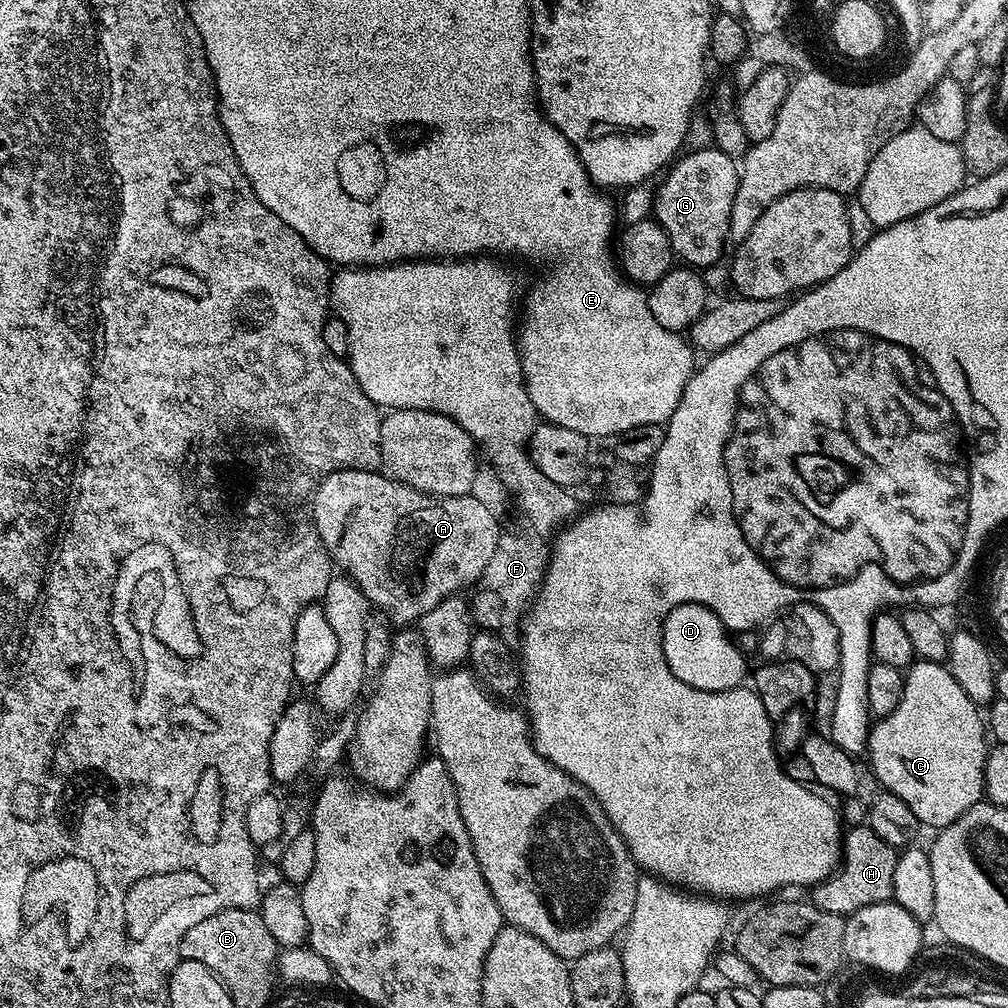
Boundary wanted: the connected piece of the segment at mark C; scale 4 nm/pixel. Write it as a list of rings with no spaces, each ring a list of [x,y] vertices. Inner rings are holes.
[[[917,659],[907,669],[902,690],[902,702],[894,714],[879,717],[871,725],[866,749],[867,763],[875,774],[879,787],[886,792],[898,794],[910,810],[920,819],[921,825],[939,830],[950,826],[966,810],[981,803],[984,796],[984,758],[988,754],[989,745],[986,740],[986,724],[982,719],[981,709],[954,682],[947,667],[943,663],[935,664],[929,660]]]

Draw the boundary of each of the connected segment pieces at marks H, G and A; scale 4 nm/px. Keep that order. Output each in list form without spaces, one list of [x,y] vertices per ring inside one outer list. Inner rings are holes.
[[[861,822],[849,827],[842,836],[839,865],[831,876],[811,889],[811,903],[830,914],[838,914],[845,918],[866,906],[889,903],[894,890],[894,866],[897,855],[897,849],[882,842],[882,838],[878,838],[878,834],[874,834],[874,830],[870,830],[867,823]]]
[[[700,146],[689,156],[681,155],[667,169],[664,181],[660,188],[654,192],[654,218],[666,230],[670,238],[670,246],[677,257],[680,256],[685,265],[696,270],[705,270],[711,264],[720,260],[724,252],[724,244],[728,240],[728,227],[730,226],[730,214],[734,210],[734,194],[738,194],[738,182],[740,181],[740,170],[737,161],[733,157],[722,154],[715,146]]]
[[[344,468],[340,472],[331,472],[323,482],[316,487],[316,492],[311,498],[312,523],[316,529],[316,535],[321,544],[324,545],[329,556],[332,558],[333,565],[337,569],[343,570],[348,579],[353,580],[362,590],[362,594],[368,600],[369,605],[377,613],[383,613],[393,625],[412,626],[420,621],[422,614],[430,614],[434,606],[438,606],[448,596],[455,596],[463,593],[463,588],[471,589],[479,585],[483,578],[483,571],[489,565],[490,558],[494,555],[494,550],[498,547],[499,538],[502,535],[500,529],[501,522],[495,512],[491,512],[482,506],[478,500],[470,495],[467,496],[428,496],[424,492],[414,490],[409,484],[403,484],[392,479],[391,476],[383,471],[377,470],[367,472],[361,468]]]

